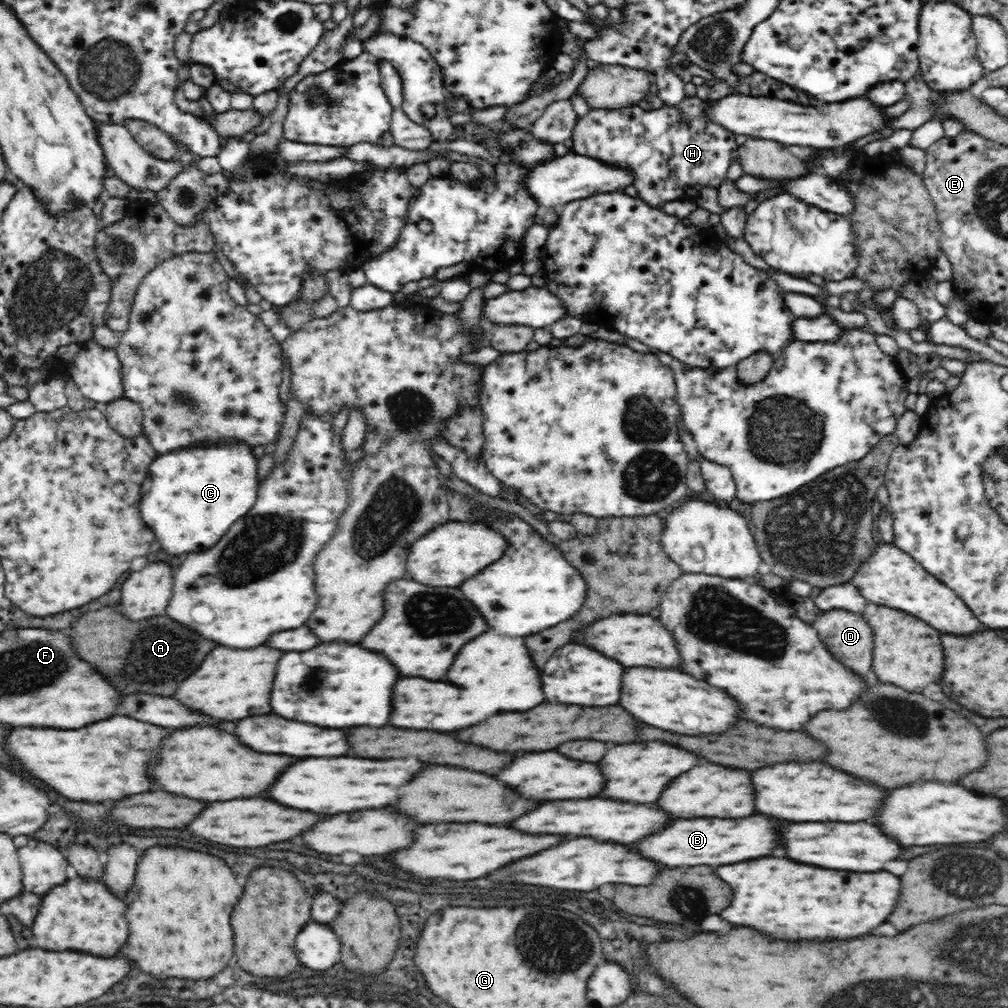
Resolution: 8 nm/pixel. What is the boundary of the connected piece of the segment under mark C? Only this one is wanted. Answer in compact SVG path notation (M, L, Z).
M204 444L204 448L180 448L180 452L158 454L148 468L148 476L142 484L142 518L154 528L162 548L172 554L200 552L212 548L230 526L242 518L252 504L256 504L260 479L258 459L248 444Z

